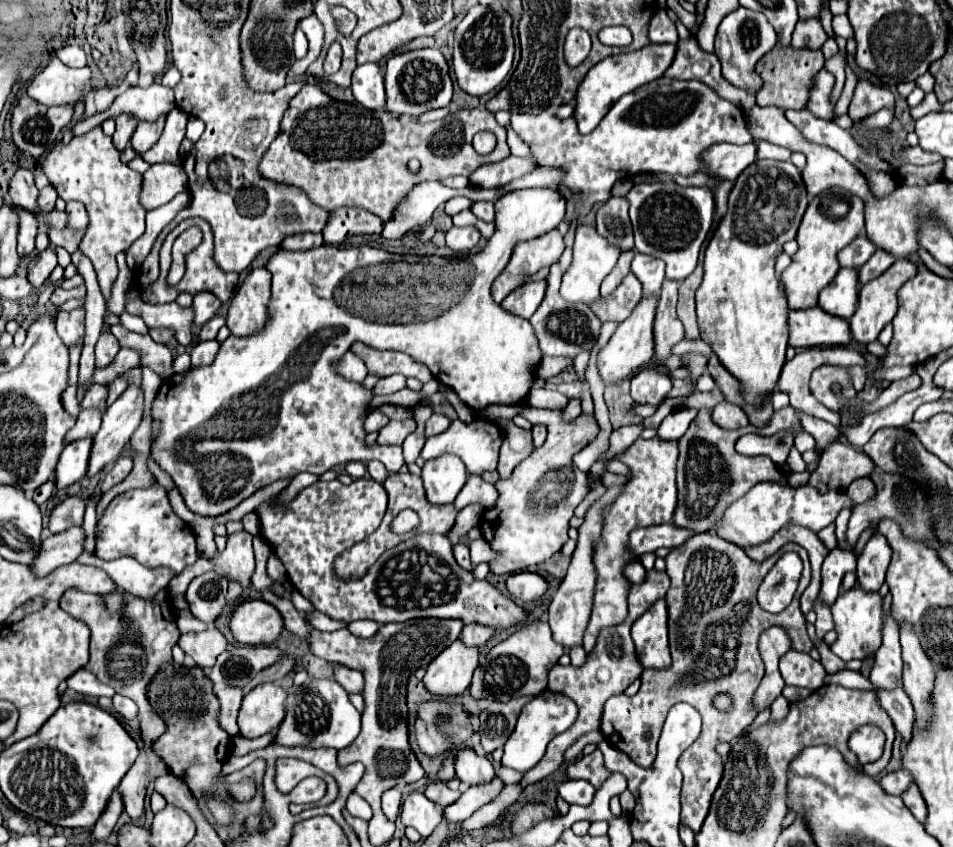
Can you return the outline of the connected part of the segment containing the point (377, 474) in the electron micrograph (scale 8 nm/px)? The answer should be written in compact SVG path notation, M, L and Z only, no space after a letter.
M369 461L367 471L369 471L371 479L373 479L373 481L379 481L379 483L383 483L383 479L387 479L387 475L389 475L387 469L385 469L385 465L379 463L379 461Z

